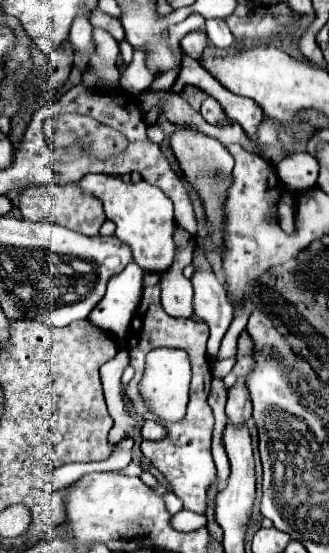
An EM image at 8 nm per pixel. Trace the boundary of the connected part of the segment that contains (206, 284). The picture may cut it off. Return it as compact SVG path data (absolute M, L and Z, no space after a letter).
M211 271L193 273L191 283L193 283L193 289L195 289L195 315L201 317L209 325L211 335L209 335L209 343L207 343L207 353L215 359L217 351L219 351L219 345L221 345L221 339L223 339L231 319L233 319L233 305L231 305L229 297L227 297L225 287L217 281L217 277Z

